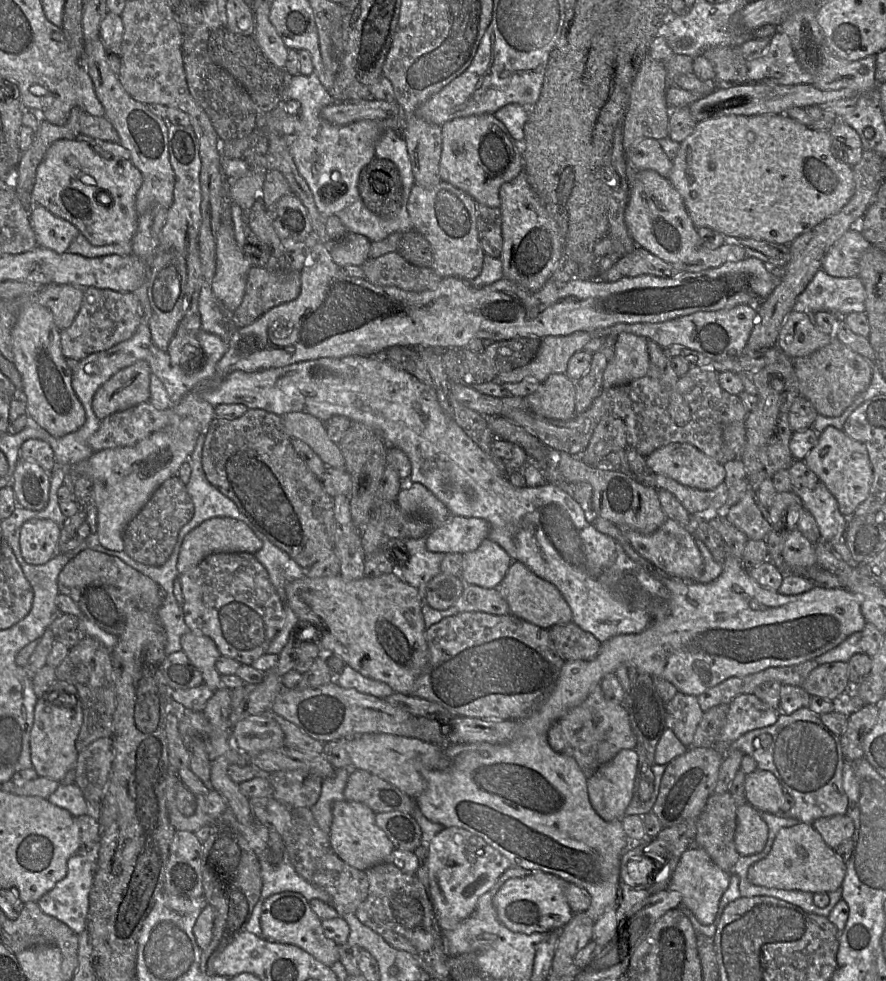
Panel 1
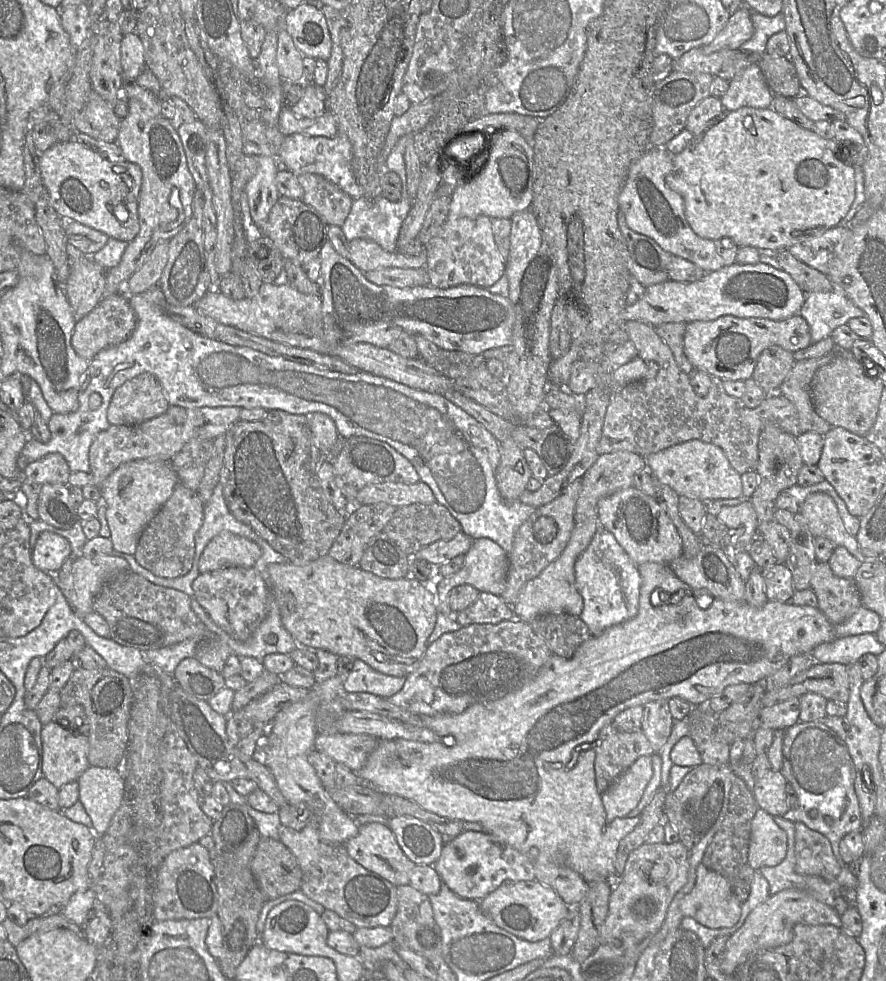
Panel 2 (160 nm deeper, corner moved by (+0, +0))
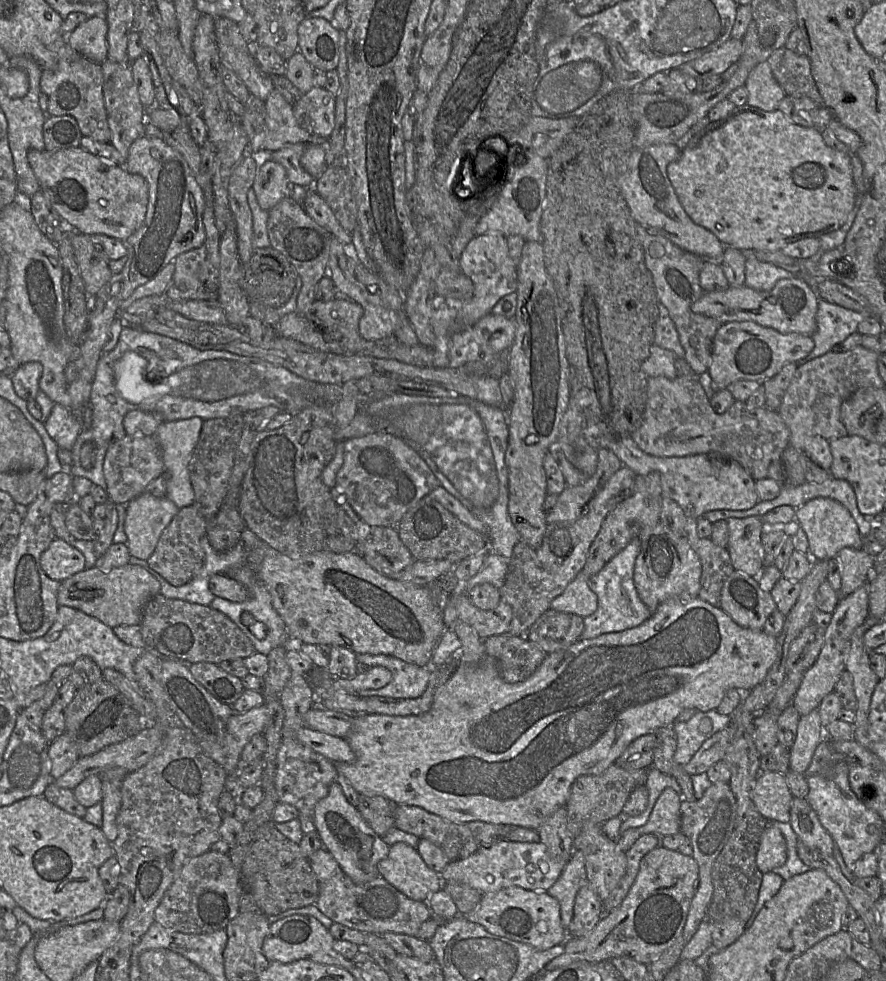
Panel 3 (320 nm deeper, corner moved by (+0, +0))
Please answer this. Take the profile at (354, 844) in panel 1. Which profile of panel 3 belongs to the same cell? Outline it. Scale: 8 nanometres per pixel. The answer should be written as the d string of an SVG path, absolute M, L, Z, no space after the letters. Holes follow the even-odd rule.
M404 842L391 845L387 857L378 863L377 869L379 877L415 901L427 903L433 893L445 888L440 874L430 869L417 850Z

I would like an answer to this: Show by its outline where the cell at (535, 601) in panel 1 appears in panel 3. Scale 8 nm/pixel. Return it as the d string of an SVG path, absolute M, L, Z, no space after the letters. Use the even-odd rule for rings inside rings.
M580 571L565 590L551 602L550 608L587 617L596 611L597 606L598 599L590 588L589 578Z

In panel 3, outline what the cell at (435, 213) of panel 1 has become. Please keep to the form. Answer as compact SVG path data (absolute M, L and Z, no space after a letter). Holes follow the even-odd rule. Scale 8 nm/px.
M497 231L474 236L459 256L459 270L474 284L474 293L469 300L436 295L433 299L432 327L435 334L433 366L445 368L449 365L449 346L453 334L476 324L484 316L492 313L495 304L505 295L517 291L517 267L509 256L506 237Z

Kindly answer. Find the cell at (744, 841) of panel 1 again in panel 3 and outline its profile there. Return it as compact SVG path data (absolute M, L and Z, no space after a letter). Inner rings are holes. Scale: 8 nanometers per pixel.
M768 825L763 831L756 854L756 865L764 874L782 867L787 860L786 841L779 829Z

